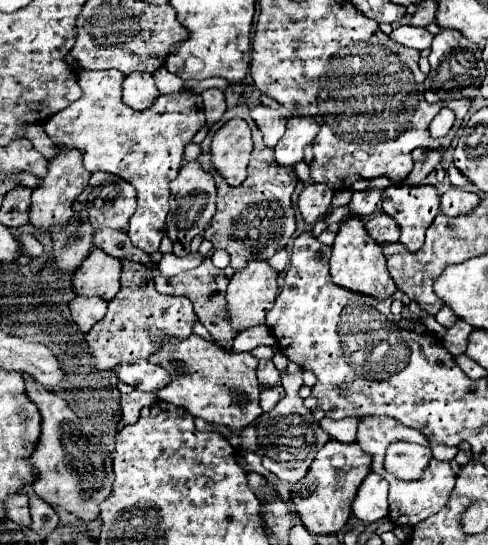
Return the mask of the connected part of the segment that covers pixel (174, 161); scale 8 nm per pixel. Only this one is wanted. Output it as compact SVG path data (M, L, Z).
M83 69L79 73L79 85L83 89L81 99L49 117L43 129L57 147L79 149L87 171L117 175L137 189L139 207L133 213L127 231L133 245L151 255L159 251L159 243L165 235L161 227L169 213L169 183L181 169L185 145L189 145L195 133L205 125L205 111L201 95L191 91L161 95L149 111L133 111L121 101L123 79L125 75L117 69Z

